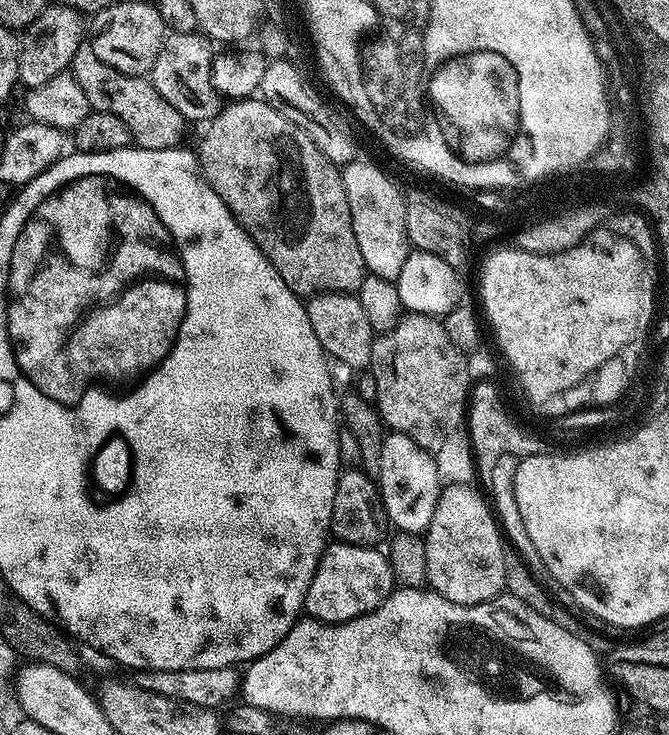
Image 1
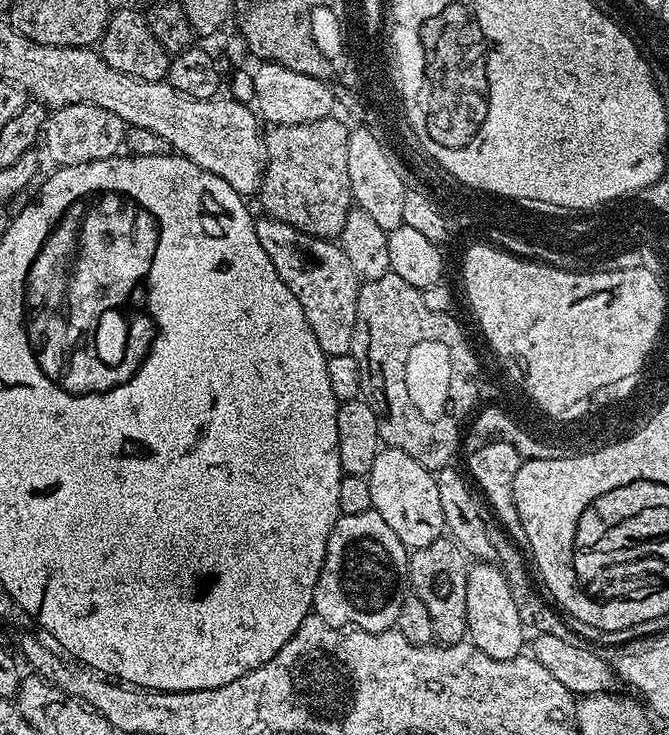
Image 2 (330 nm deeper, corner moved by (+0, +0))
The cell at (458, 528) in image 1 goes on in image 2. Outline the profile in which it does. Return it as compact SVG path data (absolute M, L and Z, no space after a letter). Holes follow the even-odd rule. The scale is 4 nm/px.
M476 562L464 573L466 586L466 622L468 623L467 639L482 654L490 654L490 658L512 660L521 655L526 648L524 635L526 629L522 619L518 618L517 607L514 606L513 595L507 586L503 571L492 562Z

